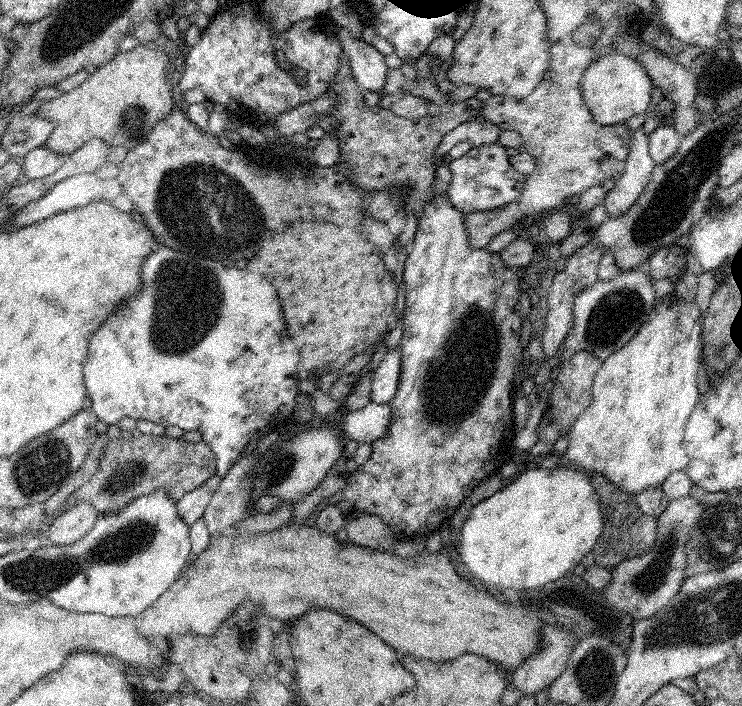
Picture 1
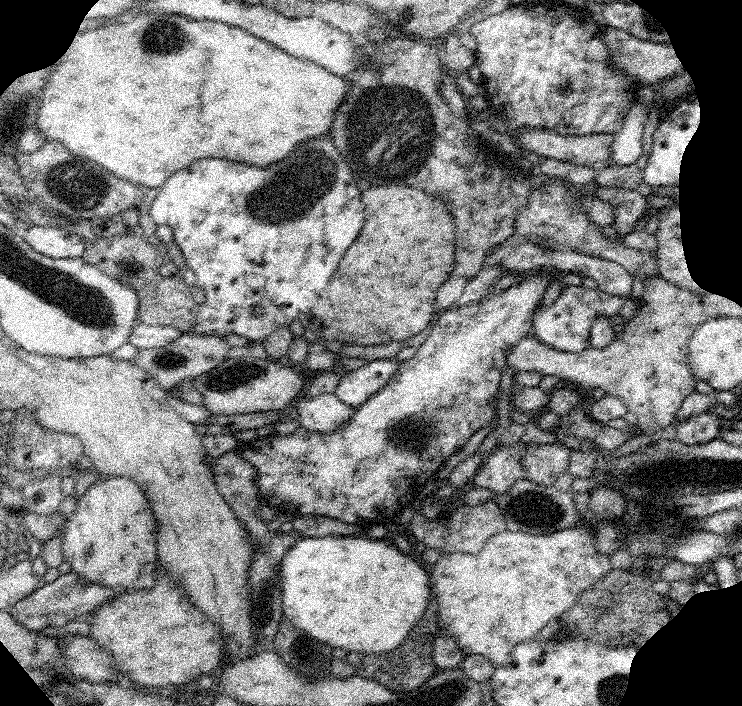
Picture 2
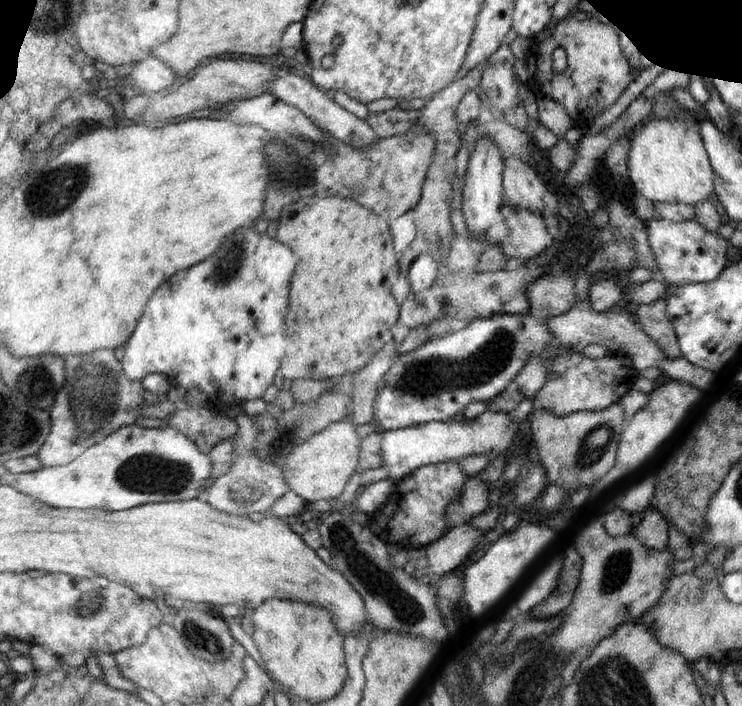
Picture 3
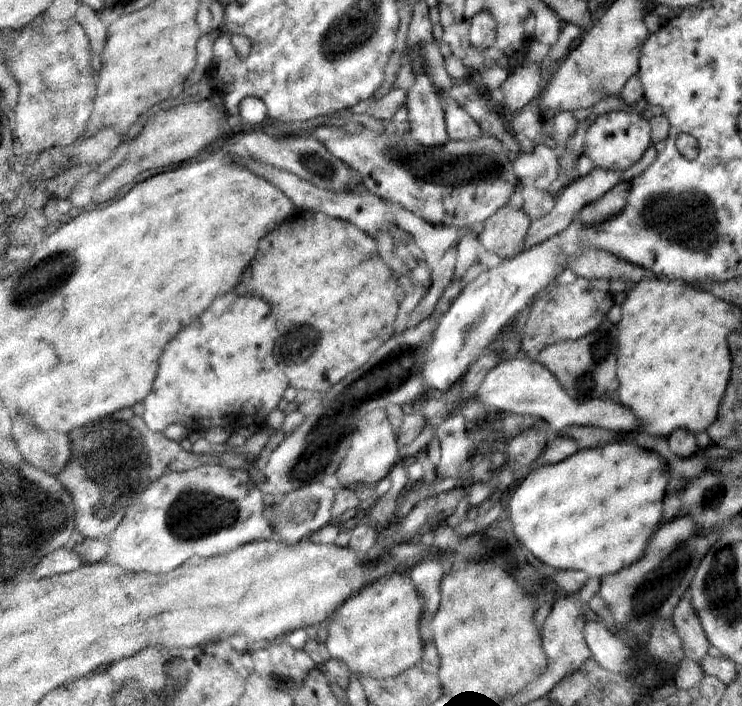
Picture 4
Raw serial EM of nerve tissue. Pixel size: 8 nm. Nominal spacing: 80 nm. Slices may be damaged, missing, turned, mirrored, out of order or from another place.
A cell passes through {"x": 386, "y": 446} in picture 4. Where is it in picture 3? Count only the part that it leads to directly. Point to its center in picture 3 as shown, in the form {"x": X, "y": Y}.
{"x": 319, "y": 469}

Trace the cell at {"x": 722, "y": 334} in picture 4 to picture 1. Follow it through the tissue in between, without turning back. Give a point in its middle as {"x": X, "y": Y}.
{"x": 643, "y": 399}

